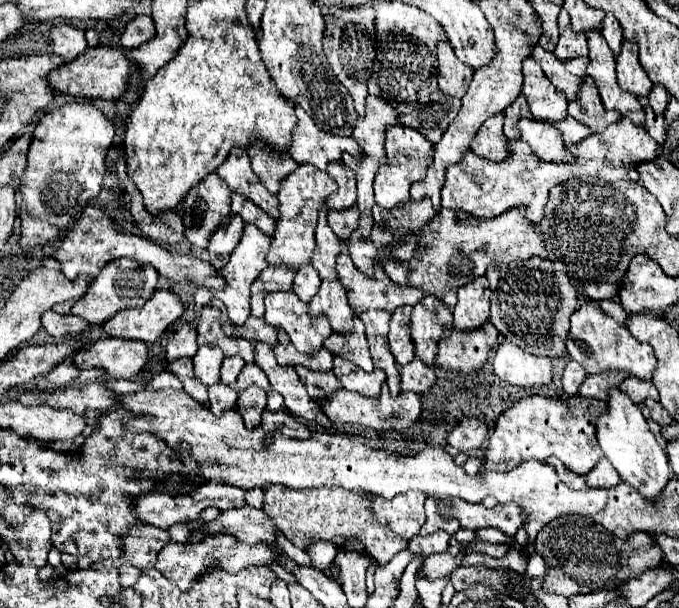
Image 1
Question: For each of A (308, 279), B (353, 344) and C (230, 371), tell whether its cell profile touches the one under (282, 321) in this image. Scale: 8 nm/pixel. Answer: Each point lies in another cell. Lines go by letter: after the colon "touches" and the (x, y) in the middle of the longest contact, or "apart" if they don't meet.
A: touches (298, 297)
B: touches (325, 340)
C: apart

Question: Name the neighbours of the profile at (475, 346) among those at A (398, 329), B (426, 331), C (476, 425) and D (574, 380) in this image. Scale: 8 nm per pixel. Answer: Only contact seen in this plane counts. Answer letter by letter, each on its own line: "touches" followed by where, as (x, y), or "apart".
A: apart
B: touches (437, 346)
C: apart
D: apart

